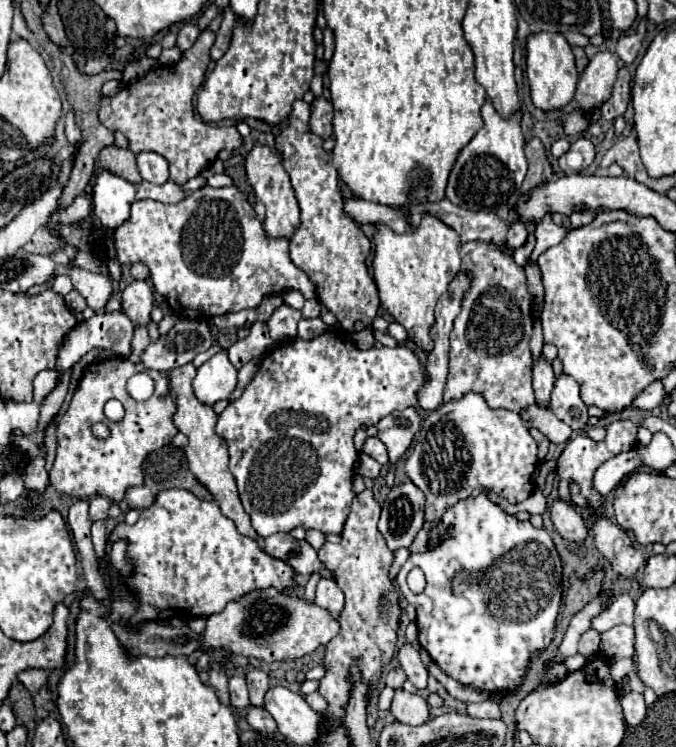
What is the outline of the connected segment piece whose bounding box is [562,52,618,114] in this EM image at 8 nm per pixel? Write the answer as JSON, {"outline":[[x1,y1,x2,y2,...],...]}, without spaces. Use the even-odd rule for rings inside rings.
{"outline":[[598,52,590,60,586,70,580,74,578,90,576,90,572,104,562,108,562,112,580,108,588,114,592,108,602,106,602,102,610,98,610,90,616,80,616,72,618,72,618,58,612,52]]}

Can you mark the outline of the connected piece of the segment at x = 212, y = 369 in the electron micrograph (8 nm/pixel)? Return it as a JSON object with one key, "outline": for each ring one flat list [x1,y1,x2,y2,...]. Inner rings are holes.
{"outline":[[220,350,198,368,194,378,194,394,200,398,200,402,216,404,232,394,236,388,236,376,238,370,228,360,228,352]]}

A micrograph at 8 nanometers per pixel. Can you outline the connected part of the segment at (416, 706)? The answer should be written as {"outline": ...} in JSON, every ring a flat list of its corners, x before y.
{"outline":[[398,688,394,690,390,712,398,722,418,726,428,720,428,702,420,694,410,694,404,688]]}

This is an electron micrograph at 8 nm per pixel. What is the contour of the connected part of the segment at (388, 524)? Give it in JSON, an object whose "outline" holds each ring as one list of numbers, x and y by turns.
{"outline":[[404,482,394,486,384,504,378,530,386,538,386,544,392,552,398,548,408,548,420,528,424,526,424,494,412,484]]}

